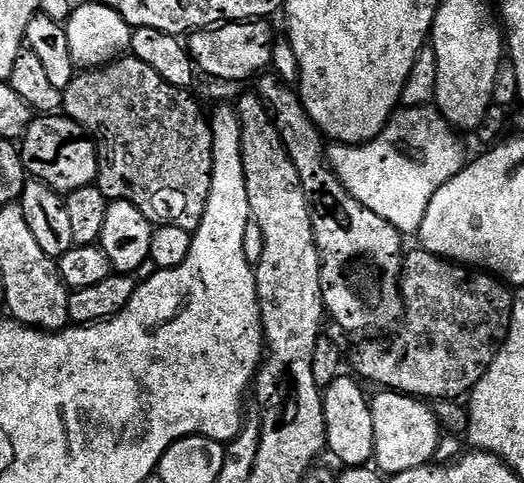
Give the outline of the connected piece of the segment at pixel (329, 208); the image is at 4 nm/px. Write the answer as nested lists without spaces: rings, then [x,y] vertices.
[[[272,70],[263,73],[255,84],[255,95],[262,98],[274,122],[274,130],[278,130],[282,146],[286,146],[286,154],[290,154],[298,170],[302,190],[308,199],[314,238],[320,251],[320,285],[327,315],[336,319],[338,327],[345,328],[348,332],[361,332],[361,337],[364,338],[380,338],[391,333],[404,319],[404,295],[400,293],[400,276],[404,273],[405,237],[394,225],[386,222],[386,218],[378,218],[374,210],[366,210],[360,199],[352,196],[350,190],[346,190],[346,186],[336,176],[336,170],[328,164],[326,137],[300,101],[299,91]]]

